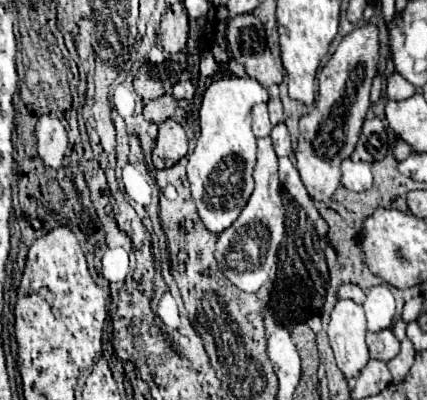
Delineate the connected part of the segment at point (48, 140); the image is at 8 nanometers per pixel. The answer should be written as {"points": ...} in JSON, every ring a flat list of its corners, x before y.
{"points":[[41,116,35,128,37,152,43,162,51,168,63,168,63,158,67,156,67,130,51,116]]}

